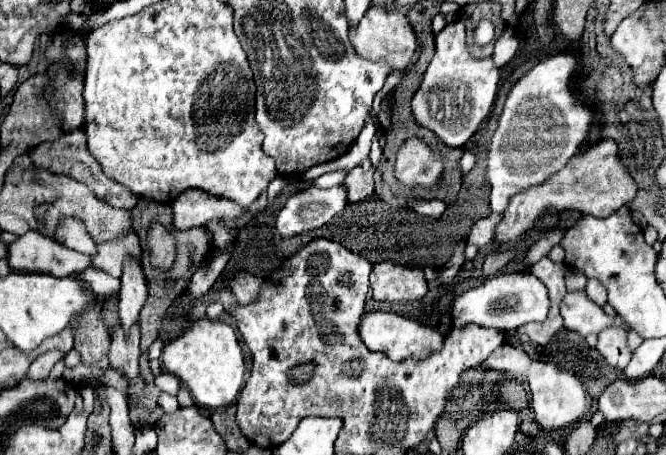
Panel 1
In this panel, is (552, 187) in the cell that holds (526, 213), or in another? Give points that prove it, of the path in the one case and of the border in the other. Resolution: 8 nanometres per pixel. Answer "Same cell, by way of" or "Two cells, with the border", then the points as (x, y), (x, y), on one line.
Same cell, by way of (538, 199)

